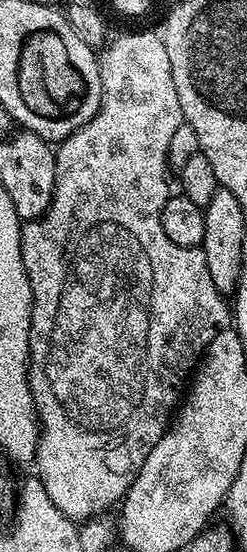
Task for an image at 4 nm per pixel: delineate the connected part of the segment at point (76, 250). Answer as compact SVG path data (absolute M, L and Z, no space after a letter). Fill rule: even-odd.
M159 33L120 34L111 39L99 51L100 75L102 76L102 100L98 112L86 125L55 147L56 183L54 196L47 212L32 222L24 222L20 228L22 264L28 273L32 289L32 323L28 333L28 383L40 424L40 443L36 445L35 473L46 490L46 496L54 502L54 508L72 522L83 524L95 519L123 499L132 487L132 481L142 468L150 448L162 440L197 369L204 357L204 349L214 340L219 330L230 322L230 302L218 292L214 280L210 280L210 268L206 268L203 249L179 247L163 231L163 206L170 195L168 189L168 149L170 138L179 125L185 123L182 104L178 104L178 88L174 88L174 76L170 72L170 56L166 56L166 44Z

